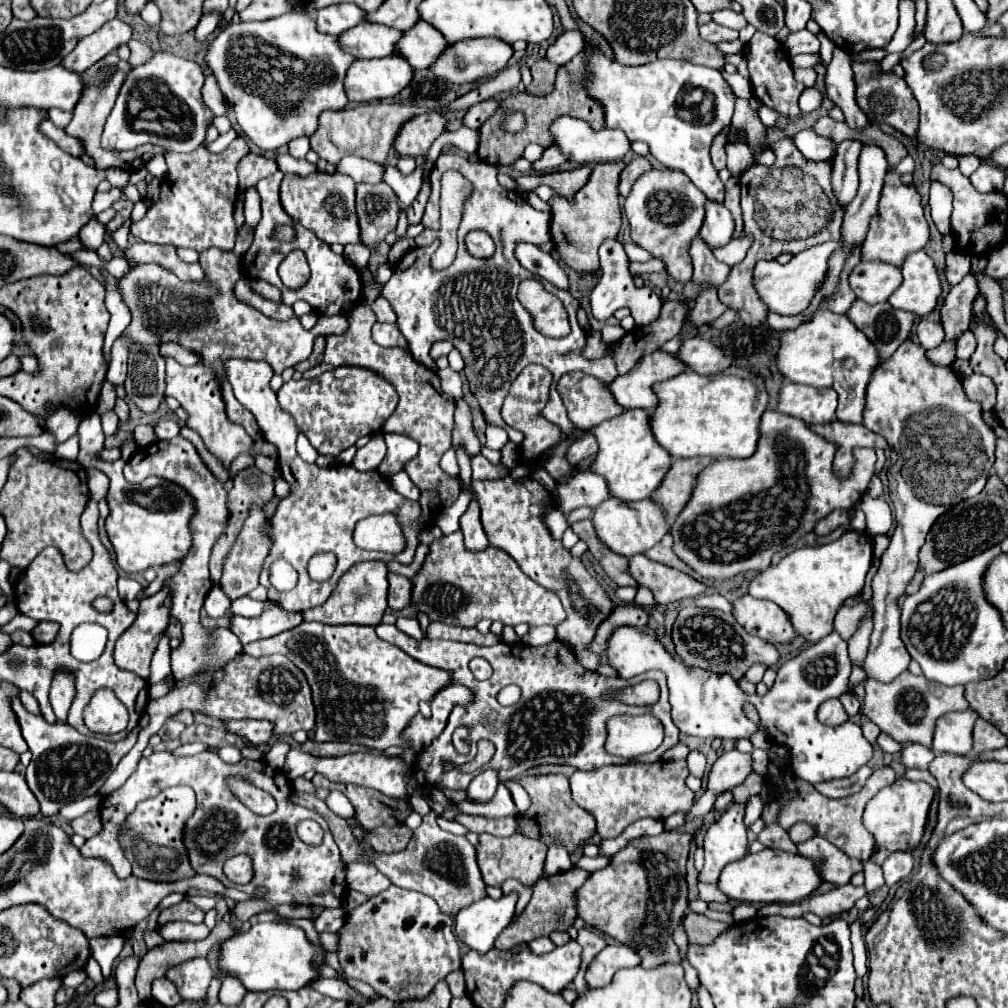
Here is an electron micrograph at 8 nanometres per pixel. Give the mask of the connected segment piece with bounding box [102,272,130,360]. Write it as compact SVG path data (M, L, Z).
M102 272L102 276L106 278L106 308L110 312L110 324L106 330L106 338L104 338L104 358L110 358L110 350L114 340L124 332L124 328L130 324L130 310L126 308L118 288L116 288L116 278L110 276L108 272Z

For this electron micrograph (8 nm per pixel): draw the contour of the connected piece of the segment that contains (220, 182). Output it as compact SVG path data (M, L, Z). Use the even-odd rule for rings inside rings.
M237 137L224 150L224 154L208 152L204 146L190 154L168 154L168 174L162 182L160 198L148 208L142 220L130 226L130 232L150 244L174 244L196 252L208 248L230 252L236 242L236 226L232 216L238 196L236 164L248 152L250 148L246 140Z

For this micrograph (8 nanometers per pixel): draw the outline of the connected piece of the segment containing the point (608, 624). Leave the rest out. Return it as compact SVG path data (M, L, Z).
M620 604L614 608L614 612L608 616L606 622L600 624L596 638L590 646L592 652L602 654L606 650L606 640L610 638L610 634L618 628L618 626L636 626L642 628L648 624L648 612L636 604Z

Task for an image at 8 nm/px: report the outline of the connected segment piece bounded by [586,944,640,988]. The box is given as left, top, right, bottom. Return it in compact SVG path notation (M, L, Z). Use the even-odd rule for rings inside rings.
M610 944L590 962L586 972L586 982L590 988L604 988L606 984L612 982L612 976L620 968L632 968L638 964L640 964L640 958L636 950L624 944Z

